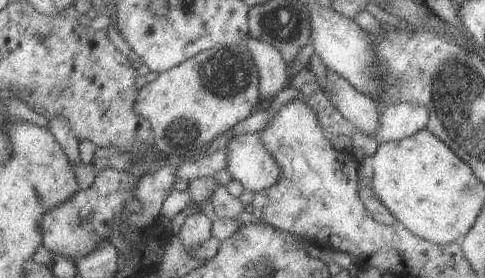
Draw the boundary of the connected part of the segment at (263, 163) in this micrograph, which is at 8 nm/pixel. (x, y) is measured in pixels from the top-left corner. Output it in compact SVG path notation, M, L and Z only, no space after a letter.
M247 133L237 135L229 140L226 146L227 150L227 172L233 176L236 181L243 184L243 188L252 192L267 190L281 178L281 168L277 160L271 156L269 150L265 150L265 144L261 136L257 133Z

